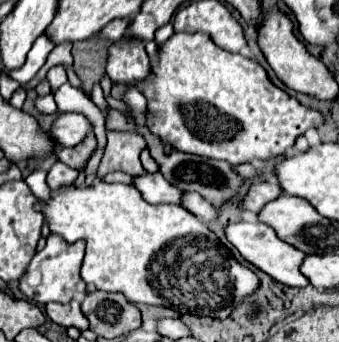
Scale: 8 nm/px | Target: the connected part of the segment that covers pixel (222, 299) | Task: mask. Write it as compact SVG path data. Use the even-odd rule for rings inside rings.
M104 181L96 183L94 187L86 187L86 189L78 189L78 187L70 185L70 187L64 187L64 189L60 189L60 191L52 191L52 199L50 199L48 203L40 201L40 203L36 205L36 209L42 211L42 213L46 215L46 221L48 221L48 225L50 225L50 231L52 231L52 233L62 235L62 237L64 237L66 241L70 241L70 243L74 243L76 239L86 239L86 255L84 255L84 263L82 263L82 279L84 279L88 285L94 285L96 289L102 289L102 291L122 291L130 303L136 303L136 305L138 305L138 303L148 303L148 305L168 307L168 309L174 309L174 311L178 311L178 313L194 313L194 315L208 315L208 317L216 317L216 319L226 319L226 317L230 315L232 307L234 307L234 301L236 301L236 303L244 303L244 299L246 299L248 295L256 293L258 287L260 287L260 279L256 277L256 273L254 273L246 263L236 261L234 257L230 257L232 251L230 251L226 245L222 245L222 243L218 241L218 237L210 231L210 227L208 227L204 221L200 221L194 213L190 213L188 209L184 209L184 207L180 207L180 205L150 205L150 203L140 195L140 191L136 191L136 187L132 187L132 185L104 183ZM176 235L186 235L186 237L176 239ZM168 239L176 239L176 241L172 241L170 245L164 247L164 243L168 243ZM160 247L164 247L164 249L160 251ZM148 259L152 259L152 261L150 261L150 283L152 283L152 287L148 287Z

